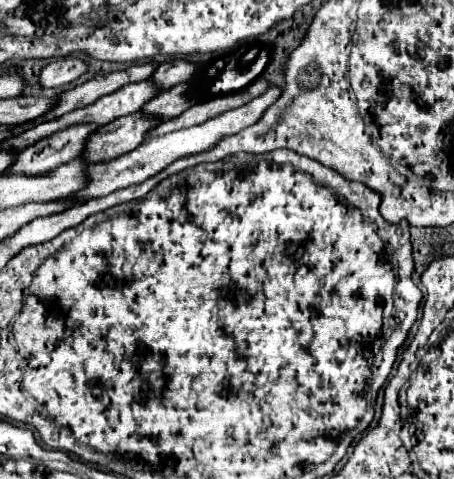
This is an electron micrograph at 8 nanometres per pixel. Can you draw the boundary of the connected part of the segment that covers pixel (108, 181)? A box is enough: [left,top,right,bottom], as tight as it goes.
[74,87,280,203]

